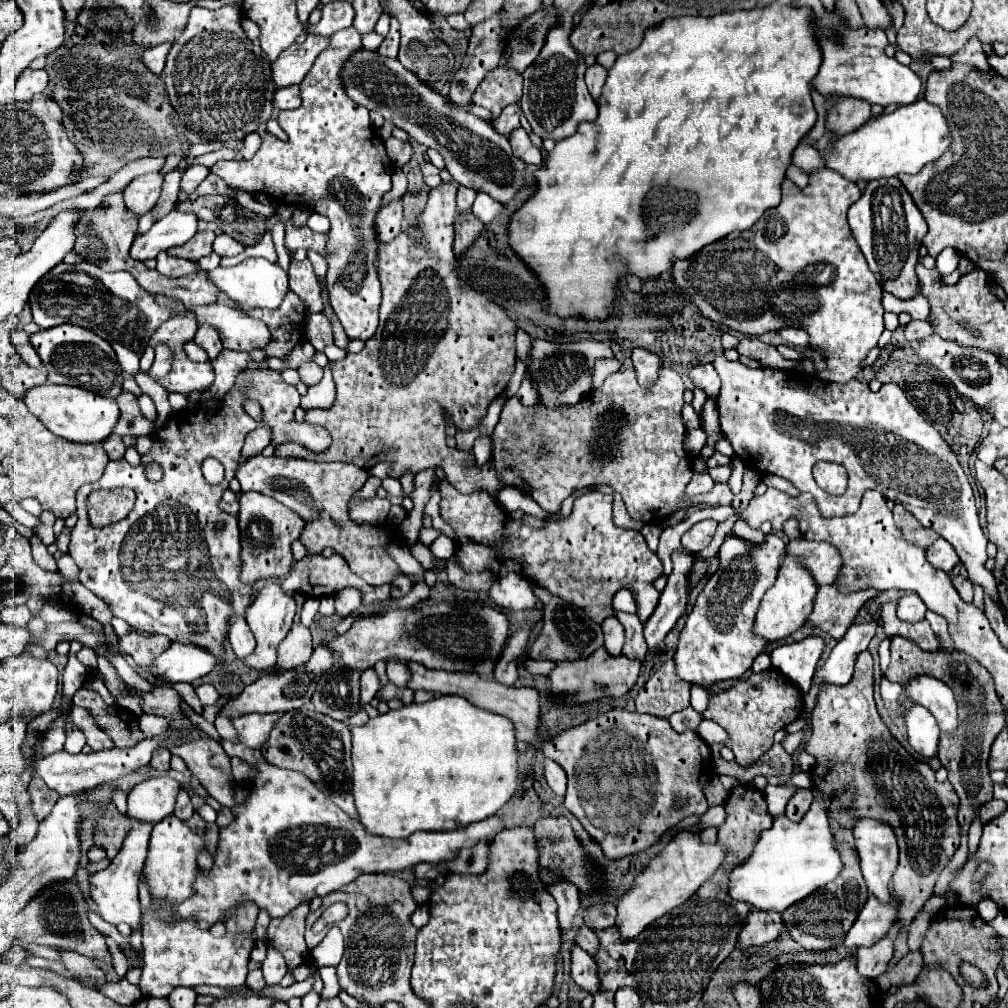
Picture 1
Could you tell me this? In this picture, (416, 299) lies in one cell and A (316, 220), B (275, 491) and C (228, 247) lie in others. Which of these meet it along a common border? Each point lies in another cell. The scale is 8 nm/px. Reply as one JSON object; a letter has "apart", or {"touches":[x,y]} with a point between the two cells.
{"A":"apart","B":{"touches":[324,461]},"C":"apart"}

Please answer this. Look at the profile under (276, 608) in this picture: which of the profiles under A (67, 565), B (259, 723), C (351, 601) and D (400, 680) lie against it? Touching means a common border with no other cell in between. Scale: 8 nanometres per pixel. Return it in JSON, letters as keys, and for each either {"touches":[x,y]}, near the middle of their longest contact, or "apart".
{"A":"apart","B":"apart","C":"apart","D":"apart"}

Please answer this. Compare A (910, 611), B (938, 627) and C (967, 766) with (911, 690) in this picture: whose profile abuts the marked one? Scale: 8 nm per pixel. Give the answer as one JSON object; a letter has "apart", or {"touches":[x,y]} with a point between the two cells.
{"A":"apart","B":"apart","C":{"touches":[939,680]}}

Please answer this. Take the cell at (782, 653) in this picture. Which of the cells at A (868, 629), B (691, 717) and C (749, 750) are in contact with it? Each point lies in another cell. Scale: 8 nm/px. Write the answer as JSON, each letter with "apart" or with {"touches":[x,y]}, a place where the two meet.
{"A":{"touches":[810,684]},"B":"apart","C":{"touches":[788,678]}}

